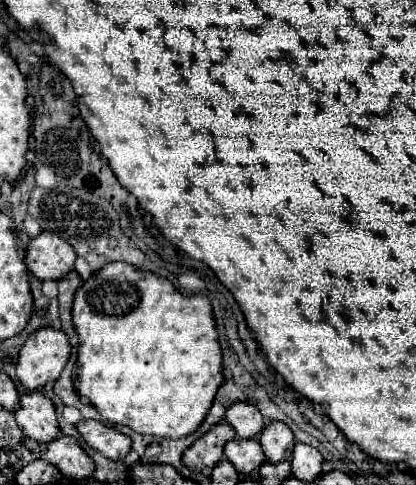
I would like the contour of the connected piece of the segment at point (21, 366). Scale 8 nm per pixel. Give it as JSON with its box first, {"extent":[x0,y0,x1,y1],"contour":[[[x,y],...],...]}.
{"extent":[17,328,71,390],"contour":[[[41,328],[33,332],[21,348],[17,362],[17,378],[29,388],[37,390],[53,384],[71,356],[71,344],[63,330]]]}

